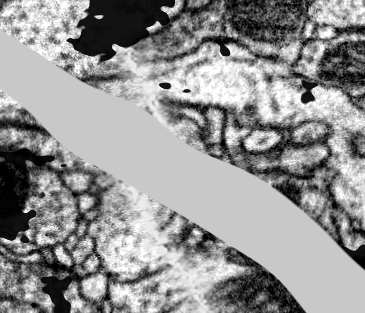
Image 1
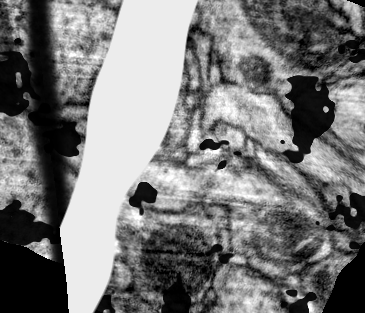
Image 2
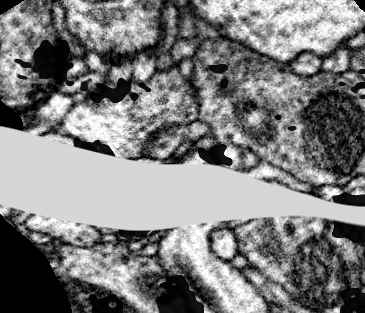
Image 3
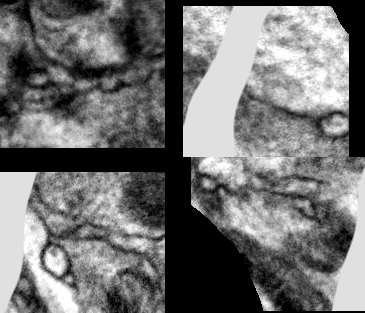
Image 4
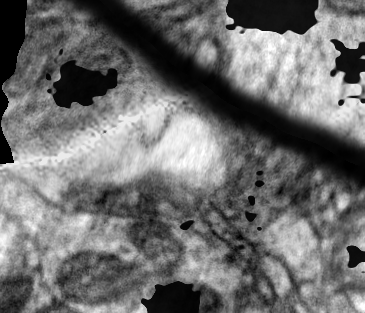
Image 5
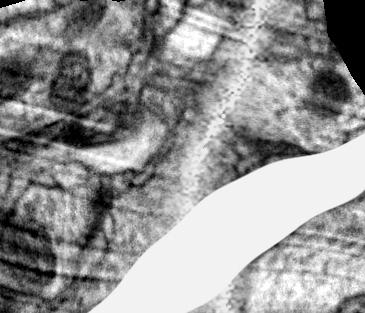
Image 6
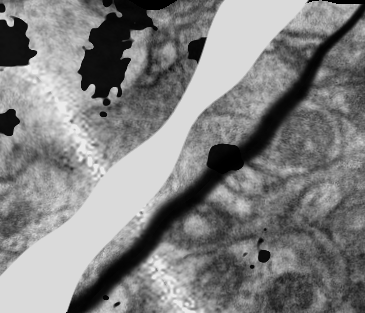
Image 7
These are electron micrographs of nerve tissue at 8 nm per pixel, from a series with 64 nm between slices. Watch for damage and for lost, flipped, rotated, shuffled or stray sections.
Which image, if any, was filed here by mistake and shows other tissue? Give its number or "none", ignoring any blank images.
none

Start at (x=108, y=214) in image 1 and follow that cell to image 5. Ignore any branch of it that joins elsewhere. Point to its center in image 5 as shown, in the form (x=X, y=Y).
(x=268, y=220)

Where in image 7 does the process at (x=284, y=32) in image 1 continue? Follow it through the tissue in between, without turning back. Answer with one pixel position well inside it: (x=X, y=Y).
(x=204, y=137)

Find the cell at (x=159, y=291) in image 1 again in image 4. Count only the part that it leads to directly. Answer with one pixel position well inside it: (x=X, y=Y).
(x=231, y=174)

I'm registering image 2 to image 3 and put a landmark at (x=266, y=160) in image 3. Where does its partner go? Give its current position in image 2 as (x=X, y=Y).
(x=201, y=188)

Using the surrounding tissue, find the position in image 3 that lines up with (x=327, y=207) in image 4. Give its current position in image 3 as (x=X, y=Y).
(x=159, y=243)

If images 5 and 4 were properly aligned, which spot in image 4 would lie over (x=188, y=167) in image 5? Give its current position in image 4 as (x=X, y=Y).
(x=349, y=191)

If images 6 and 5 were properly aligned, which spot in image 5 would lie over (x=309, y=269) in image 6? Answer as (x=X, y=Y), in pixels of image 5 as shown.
(x=306, y=70)

